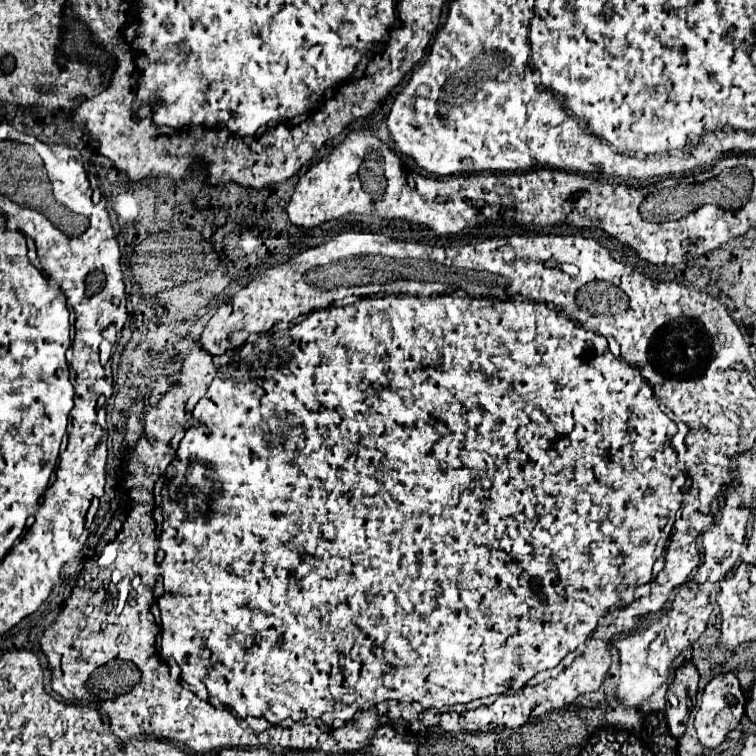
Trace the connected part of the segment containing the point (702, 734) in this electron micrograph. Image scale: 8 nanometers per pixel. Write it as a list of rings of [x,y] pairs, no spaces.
[[[726,673],[726,675],[714,677],[706,685],[706,689],[702,693],[700,709],[698,709],[696,717],[694,717],[694,725],[696,725],[696,731],[698,731],[700,743],[704,747],[708,747],[708,749],[716,749],[728,737],[728,733],[736,729],[736,725],[744,717],[744,705],[746,705],[746,695],[742,693],[736,675]]]

